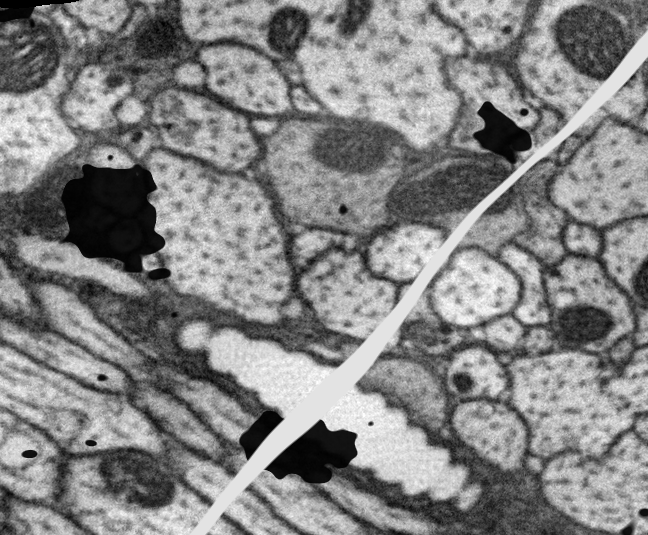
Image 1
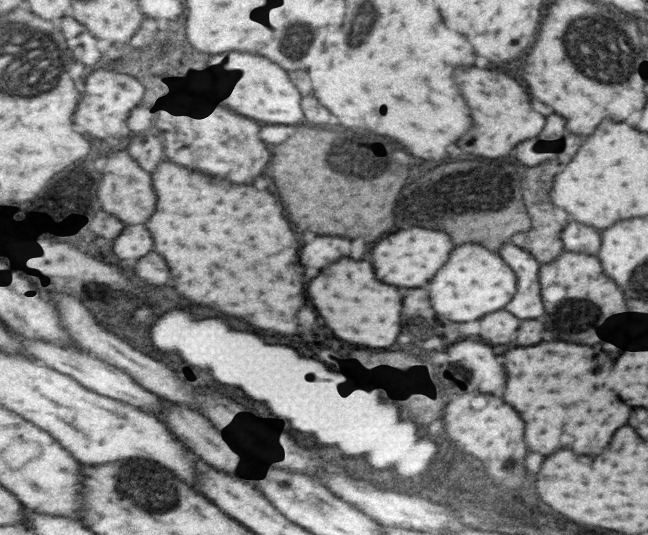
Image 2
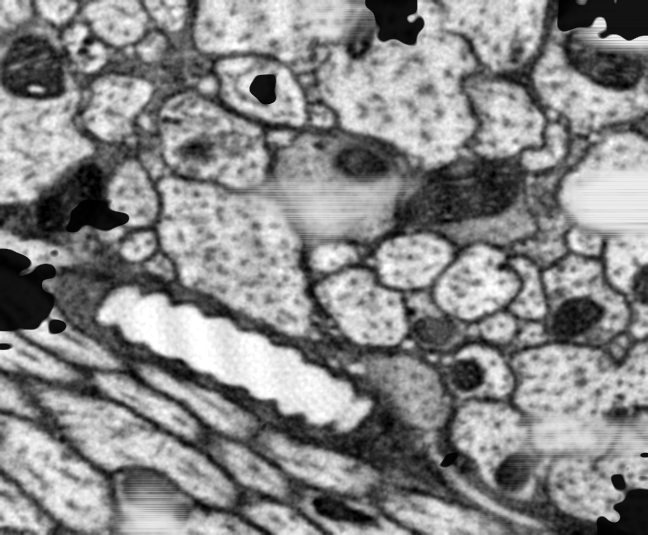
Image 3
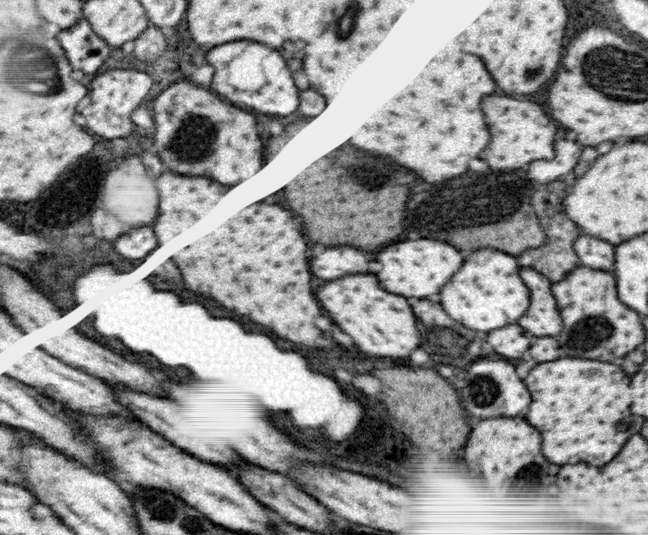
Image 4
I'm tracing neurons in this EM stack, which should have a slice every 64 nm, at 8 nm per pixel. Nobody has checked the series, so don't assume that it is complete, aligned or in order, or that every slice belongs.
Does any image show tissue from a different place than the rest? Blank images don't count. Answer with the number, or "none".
none

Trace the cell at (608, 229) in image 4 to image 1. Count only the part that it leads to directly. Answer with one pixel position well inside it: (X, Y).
(621, 172)

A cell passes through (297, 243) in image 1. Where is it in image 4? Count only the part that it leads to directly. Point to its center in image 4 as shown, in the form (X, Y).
(335, 263)

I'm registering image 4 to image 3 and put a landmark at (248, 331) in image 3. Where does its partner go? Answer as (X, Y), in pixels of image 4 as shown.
(250, 333)

